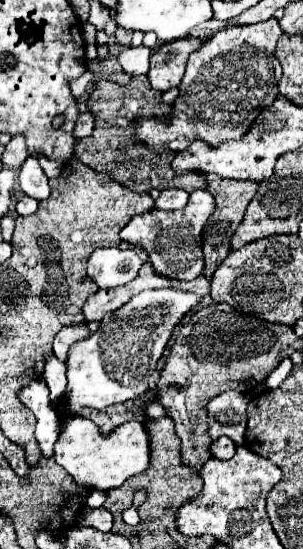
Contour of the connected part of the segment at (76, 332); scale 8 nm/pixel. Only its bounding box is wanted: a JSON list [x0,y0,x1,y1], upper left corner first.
[54,325,90,361]

